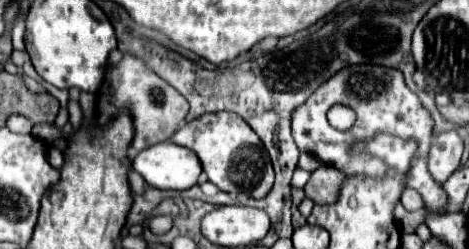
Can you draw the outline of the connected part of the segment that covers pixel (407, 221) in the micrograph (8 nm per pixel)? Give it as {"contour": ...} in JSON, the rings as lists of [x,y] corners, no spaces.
{"contour":[[[401,203],[395,207],[395,219],[399,221],[401,233],[415,233],[415,229],[417,229],[421,223],[425,223],[425,217],[427,217],[429,213],[435,213],[435,211],[431,211],[429,207],[423,207],[423,209],[419,209],[419,211],[409,213],[409,211],[403,209]]]}

